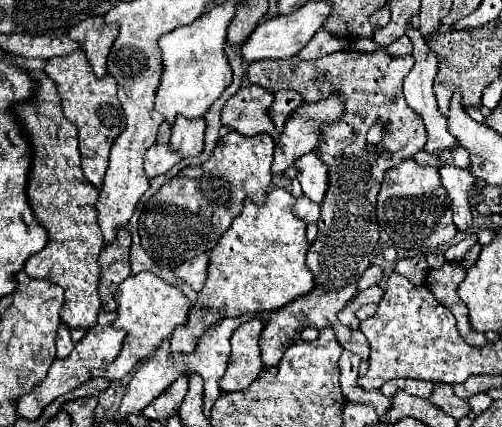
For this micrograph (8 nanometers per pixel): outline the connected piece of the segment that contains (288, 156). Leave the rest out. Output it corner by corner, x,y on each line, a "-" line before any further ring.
332,95
320,103
304,103
280,135
274,149
272,175
282,175
296,159
314,151
320,141
320,125
340,119
340,113
344,113
344,103
338,95

